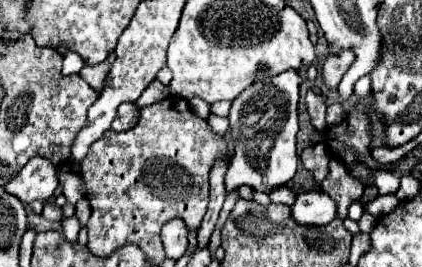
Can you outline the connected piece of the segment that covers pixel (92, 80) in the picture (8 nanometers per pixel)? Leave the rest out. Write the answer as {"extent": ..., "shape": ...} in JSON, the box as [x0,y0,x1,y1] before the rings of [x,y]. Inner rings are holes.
{"extent":[81,55,115,91],"shape":[[[109,55],[105,61],[97,63],[97,65],[89,65],[85,63],[85,67],[81,69],[81,77],[95,89],[95,91],[101,91],[103,89],[103,81],[105,81],[105,75],[111,67],[111,63],[115,61],[115,55]]]}

